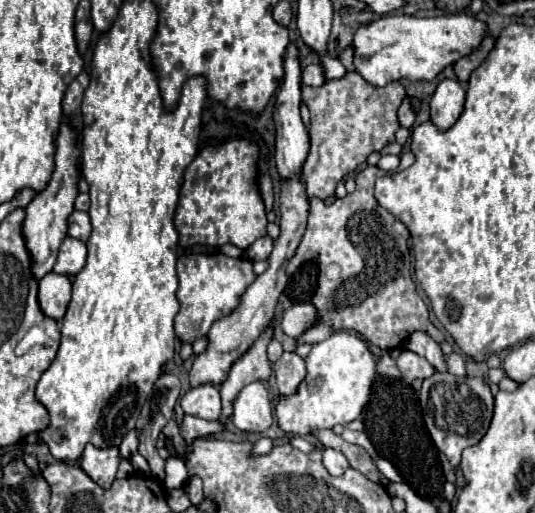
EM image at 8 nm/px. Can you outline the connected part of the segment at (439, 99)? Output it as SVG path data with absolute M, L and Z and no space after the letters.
M443 79L431 99L431 123L439 131L447 131L461 115L465 89L455 79Z

